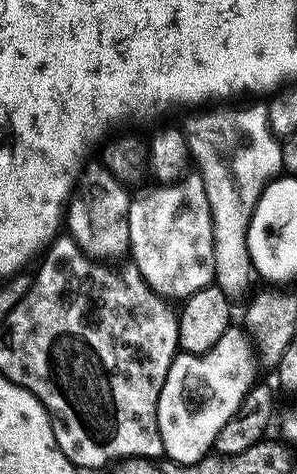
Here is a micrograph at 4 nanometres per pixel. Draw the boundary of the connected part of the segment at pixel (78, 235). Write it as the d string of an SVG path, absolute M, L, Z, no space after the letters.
M102 165L84 166L79 176L73 196L69 201L69 208L65 213L65 227L70 238L90 257L96 261L111 261L119 259L131 250L129 241L129 209L132 196L128 188L118 183Z

